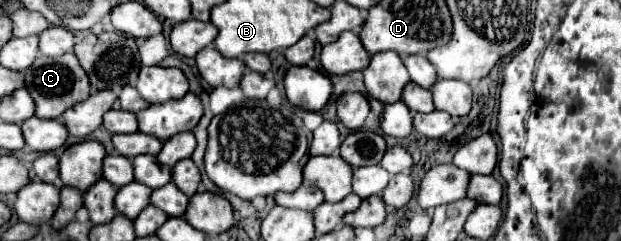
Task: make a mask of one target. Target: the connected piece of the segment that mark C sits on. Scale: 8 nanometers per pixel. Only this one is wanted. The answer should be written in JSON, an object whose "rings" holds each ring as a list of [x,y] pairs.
{"rings":[[[68,52],[58,58],[38,56],[28,70],[24,70],[26,90],[30,92],[32,100],[36,102],[36,116],[38,118],[58,118],[68,106],[84,100],[90,94],[90,82],[84,74],[82,66],[78,64],[78,58]]]}

